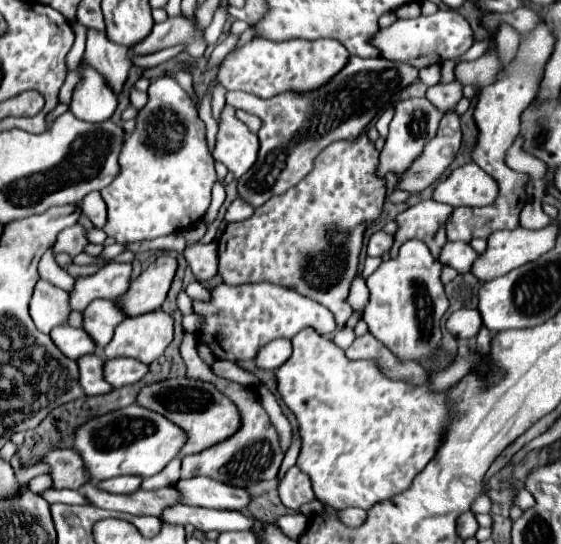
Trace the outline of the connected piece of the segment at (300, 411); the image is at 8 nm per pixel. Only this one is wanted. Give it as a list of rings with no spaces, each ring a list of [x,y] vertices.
[[[303,329],[291,339],[291,357],[275,369],[277,391],[283,403],[293,411],[299,423],[301,453],[297,465],[311,477],[313,491],[319,501],[335,507],[361,507],[371,509],[375,503],[385,501],[403,489],[409,489],[411,481],[433,459],[437,449],[445,441],[445,433],[453,419],[453,411],[447,405],[447,391],[433,393],[431,377],[441,371],[441,359],[435,367],[427,369],[427,381],[423,385],[411,385],[405,381],[393,381],[385,377],[375,361],[349,361],[345,351],[331,339],[325,339],[315,329]]]

